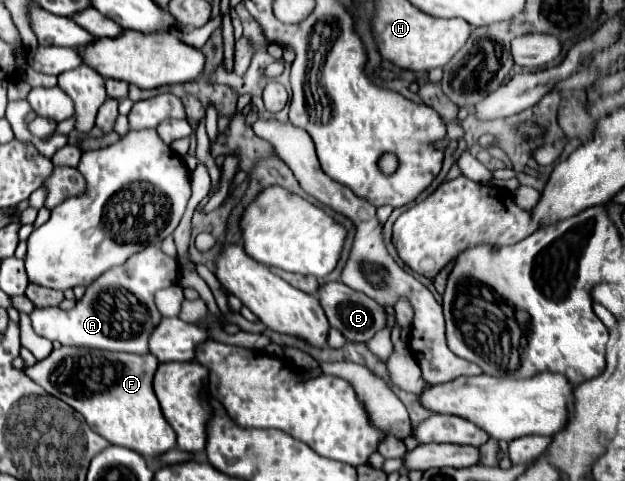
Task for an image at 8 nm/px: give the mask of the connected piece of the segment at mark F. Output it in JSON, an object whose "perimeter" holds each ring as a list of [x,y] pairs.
{"perimeter":[[[62,346],[48,358],[36,362],[36,366],[24,368],[24,372],[34,382],[44,386],[48,394],[78,410],[88,426],[110,444],[130,448],[150,460],[176,448],[176,434],[166,422],[152,388],[158,364],[160,362],[154,354],[140,356]]]}

